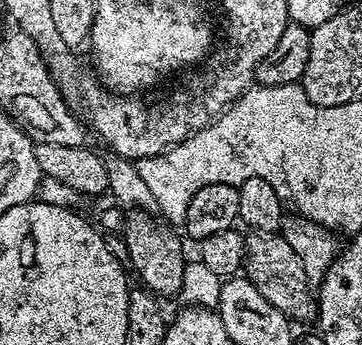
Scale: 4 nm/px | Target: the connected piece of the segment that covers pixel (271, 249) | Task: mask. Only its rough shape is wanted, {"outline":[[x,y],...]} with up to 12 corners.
{"outline":[[278,233],[244,245],[244,276],[291,322],[318,302],[300,255]]}

